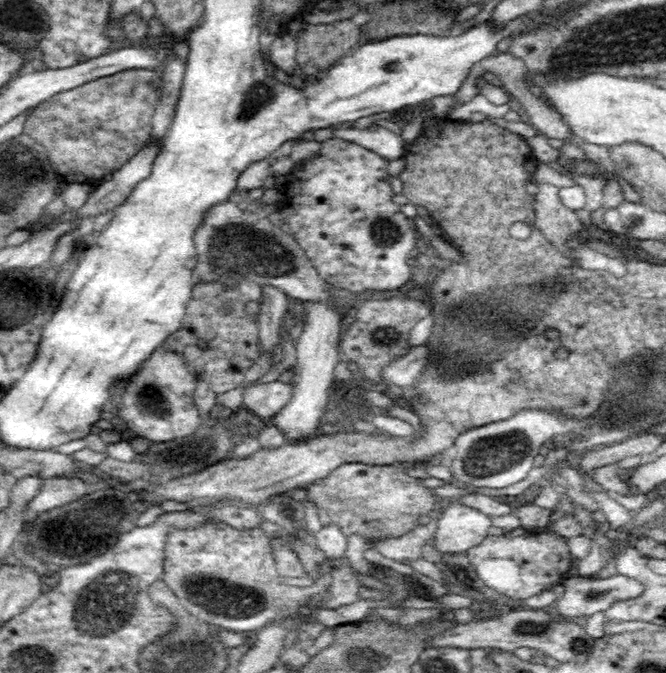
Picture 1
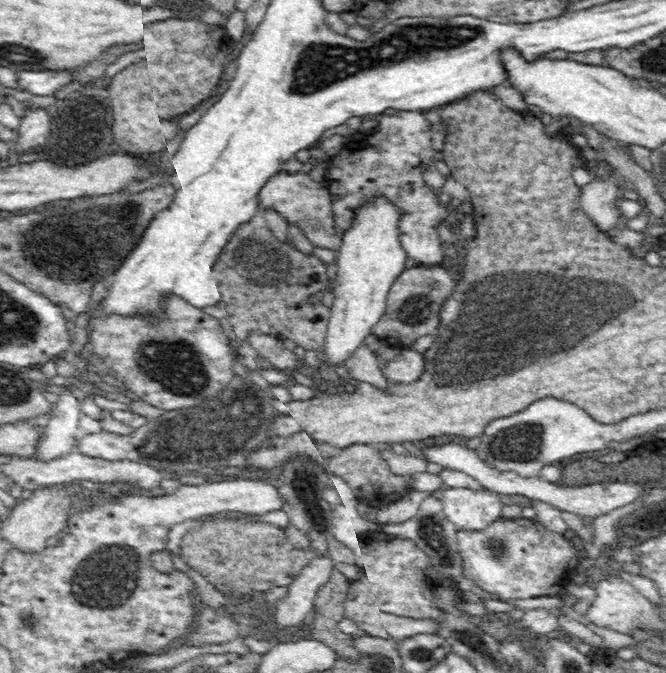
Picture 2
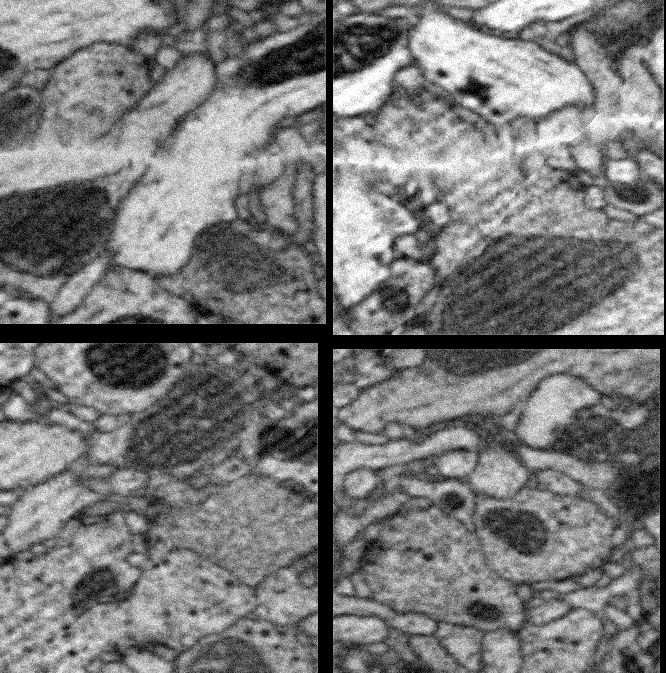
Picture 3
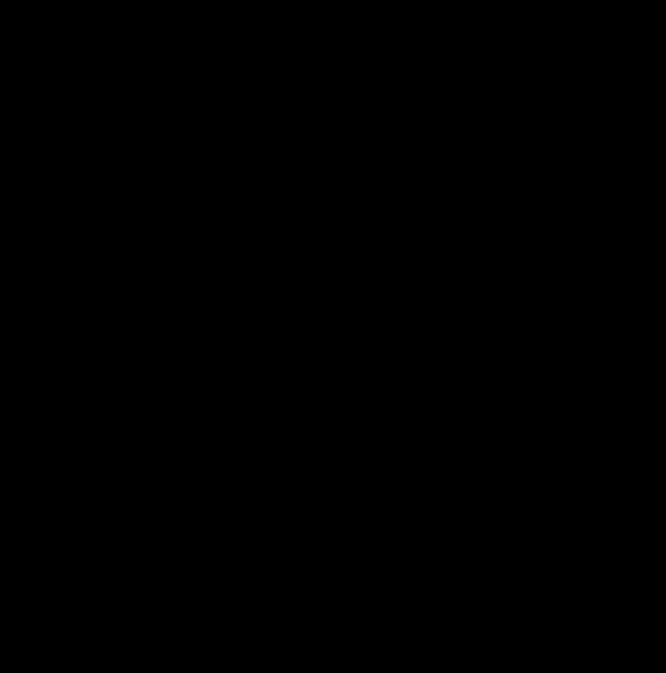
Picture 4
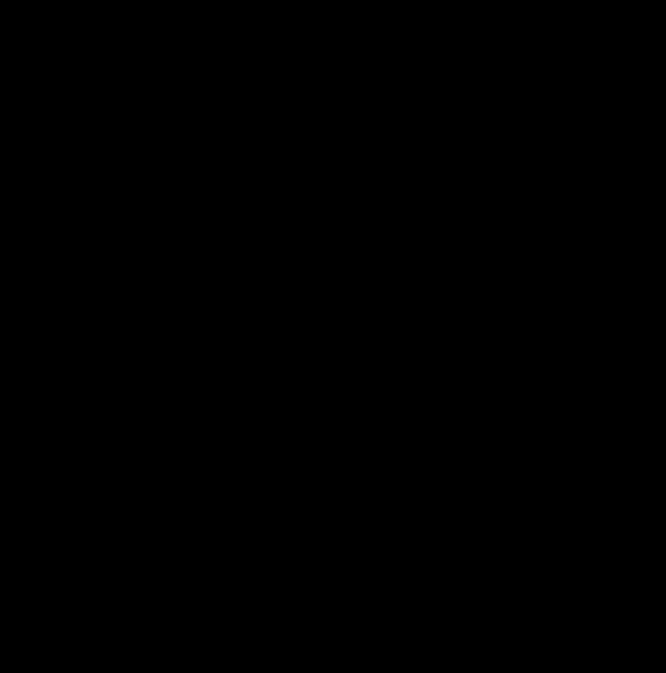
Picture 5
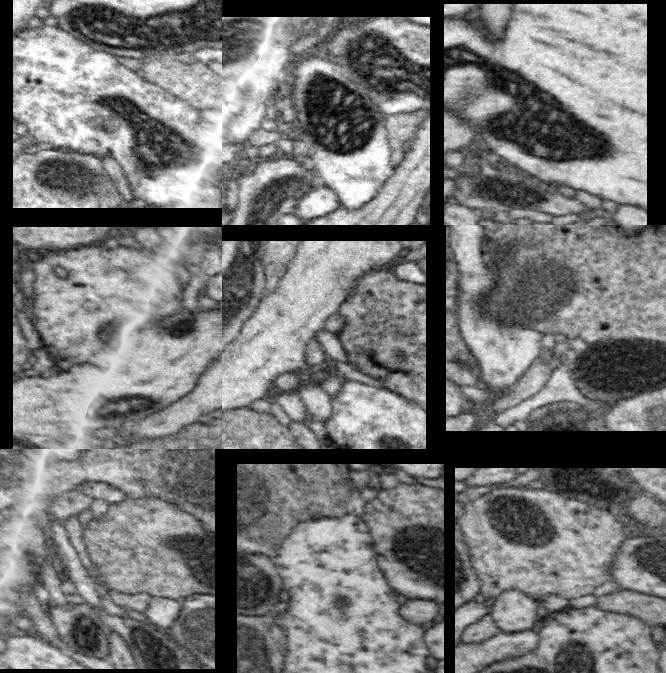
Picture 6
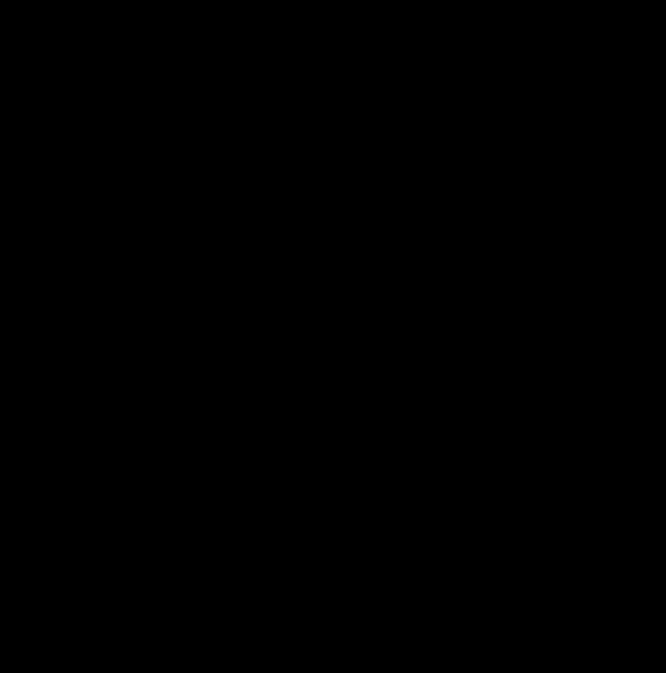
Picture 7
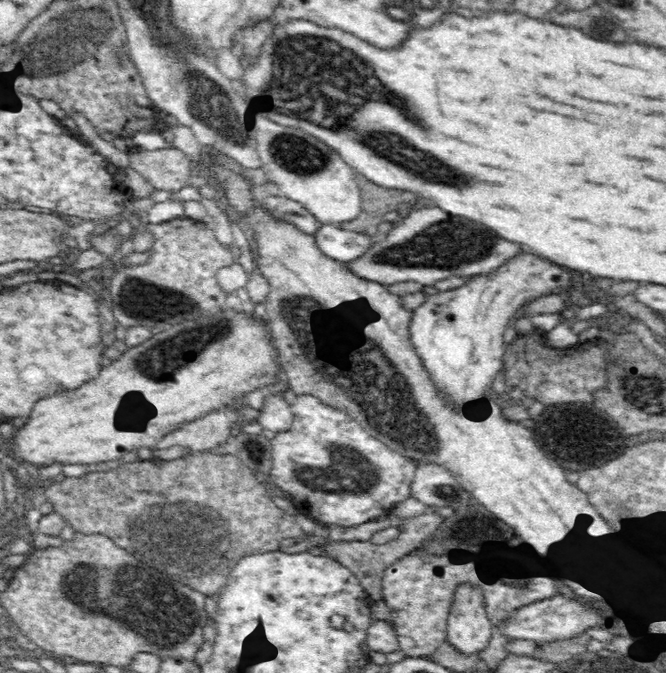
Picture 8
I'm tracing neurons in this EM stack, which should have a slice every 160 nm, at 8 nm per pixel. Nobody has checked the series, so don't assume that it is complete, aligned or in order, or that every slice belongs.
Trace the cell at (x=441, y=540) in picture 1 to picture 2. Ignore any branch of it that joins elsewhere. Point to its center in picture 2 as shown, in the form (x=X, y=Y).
(x=469, y=509)

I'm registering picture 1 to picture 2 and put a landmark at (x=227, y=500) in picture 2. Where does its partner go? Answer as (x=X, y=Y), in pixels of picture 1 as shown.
(x=216, y=517)

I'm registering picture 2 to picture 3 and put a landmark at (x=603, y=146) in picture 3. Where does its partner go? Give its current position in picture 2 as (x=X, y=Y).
(x=619, y=189)

